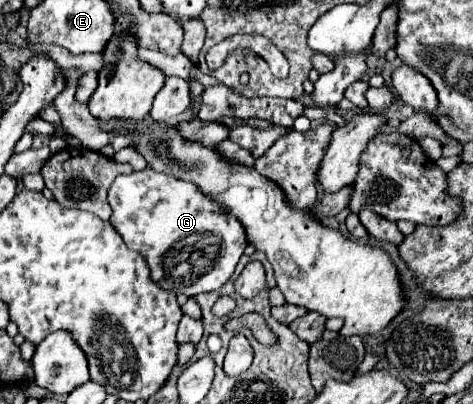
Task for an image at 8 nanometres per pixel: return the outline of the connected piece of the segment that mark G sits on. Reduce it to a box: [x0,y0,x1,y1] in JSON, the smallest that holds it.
[108,167,248,297]

